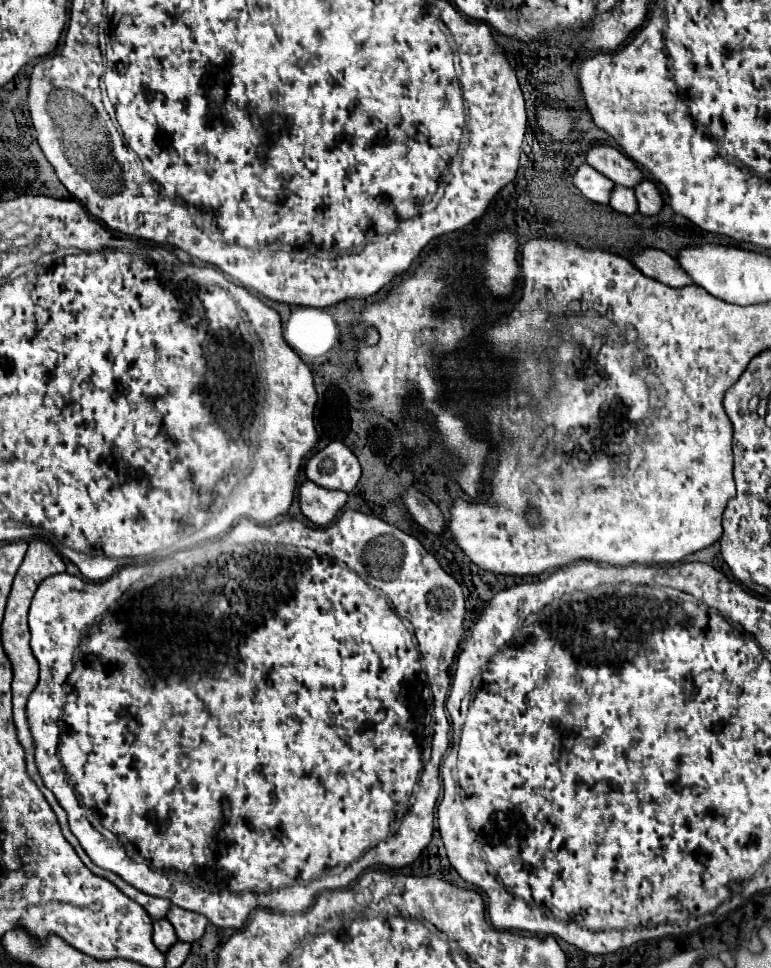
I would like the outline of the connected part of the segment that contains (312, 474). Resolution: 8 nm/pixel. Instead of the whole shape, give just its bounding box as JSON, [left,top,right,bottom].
[304,442,360,492]

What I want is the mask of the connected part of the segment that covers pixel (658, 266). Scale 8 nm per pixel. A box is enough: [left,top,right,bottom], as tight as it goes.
[632,250,694,288]

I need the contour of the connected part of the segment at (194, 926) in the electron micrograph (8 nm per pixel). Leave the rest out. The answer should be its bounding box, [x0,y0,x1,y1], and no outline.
[168,906,208,944]

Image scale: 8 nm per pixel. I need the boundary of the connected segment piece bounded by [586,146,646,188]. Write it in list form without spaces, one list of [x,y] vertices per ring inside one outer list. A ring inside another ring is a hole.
[[[592,146],[590,152],[586,154],[586,162],[602,172],[606,178],[610,178],[614,184],[634,188],[644,180],[646,176],[642,170],[620,150],[612,146]]]

